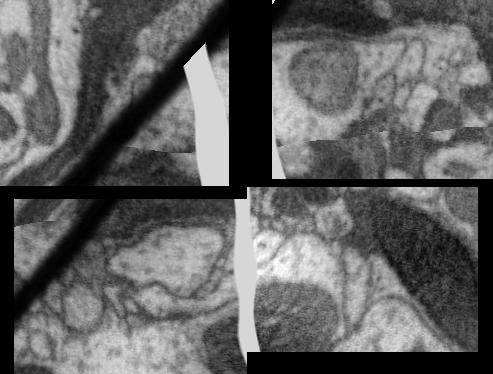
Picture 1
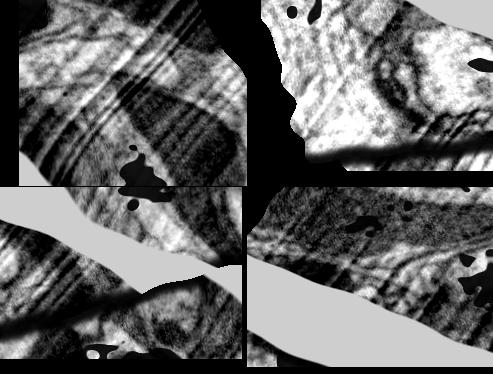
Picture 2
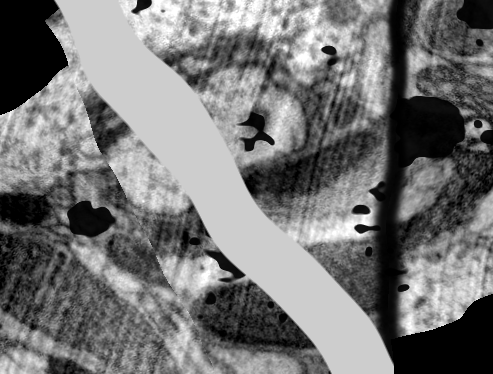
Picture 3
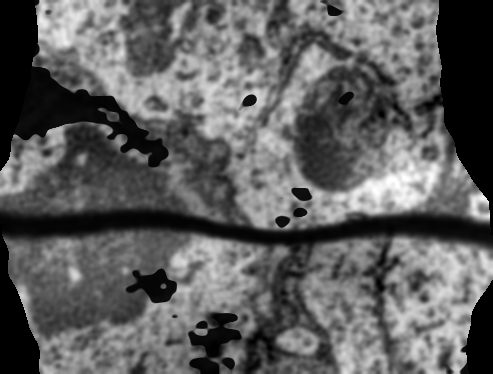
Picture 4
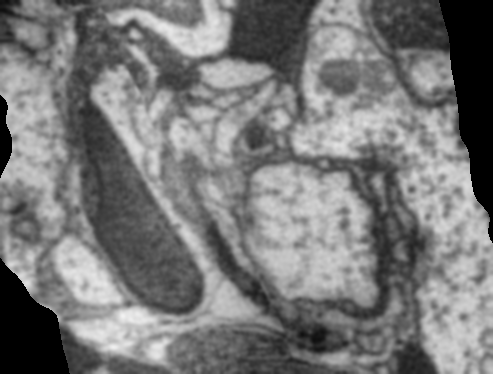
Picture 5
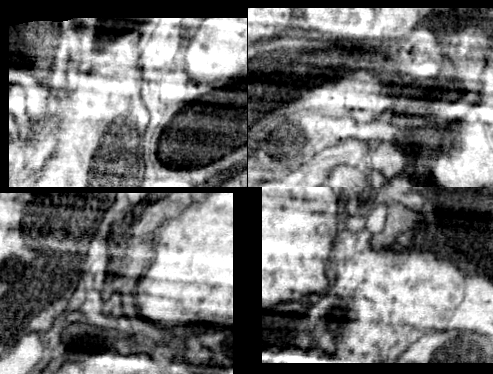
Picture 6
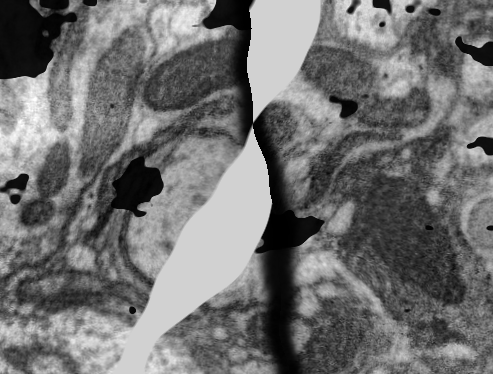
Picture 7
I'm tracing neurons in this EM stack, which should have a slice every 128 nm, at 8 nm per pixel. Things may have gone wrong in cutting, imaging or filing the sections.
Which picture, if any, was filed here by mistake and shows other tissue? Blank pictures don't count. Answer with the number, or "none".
4

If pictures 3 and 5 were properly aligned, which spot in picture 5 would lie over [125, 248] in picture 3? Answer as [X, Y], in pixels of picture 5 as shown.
[327, 324]

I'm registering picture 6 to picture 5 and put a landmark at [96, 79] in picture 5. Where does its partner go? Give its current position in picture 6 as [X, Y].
[402, 78]

